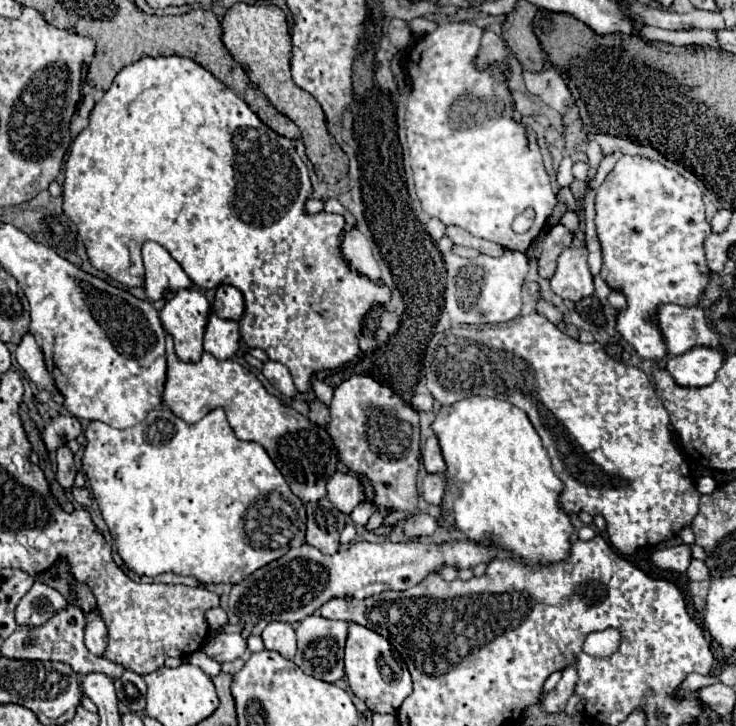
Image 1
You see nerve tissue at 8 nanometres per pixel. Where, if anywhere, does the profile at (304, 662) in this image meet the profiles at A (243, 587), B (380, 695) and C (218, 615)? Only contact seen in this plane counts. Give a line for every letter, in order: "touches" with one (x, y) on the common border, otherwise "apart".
A: touches (309, 615)
B: touches (343, 650)
C: apart

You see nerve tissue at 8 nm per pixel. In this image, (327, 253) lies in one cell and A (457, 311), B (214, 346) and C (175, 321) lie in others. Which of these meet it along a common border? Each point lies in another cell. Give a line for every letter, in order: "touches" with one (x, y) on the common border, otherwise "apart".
A: apart
B: touches (239, 330)
C: touches (201, 289)

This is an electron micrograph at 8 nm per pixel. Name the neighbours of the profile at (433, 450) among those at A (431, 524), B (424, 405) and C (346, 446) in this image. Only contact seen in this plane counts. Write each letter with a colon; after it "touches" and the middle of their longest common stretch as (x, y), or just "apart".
A: apart
B: apart
C: touches (420, 457)

